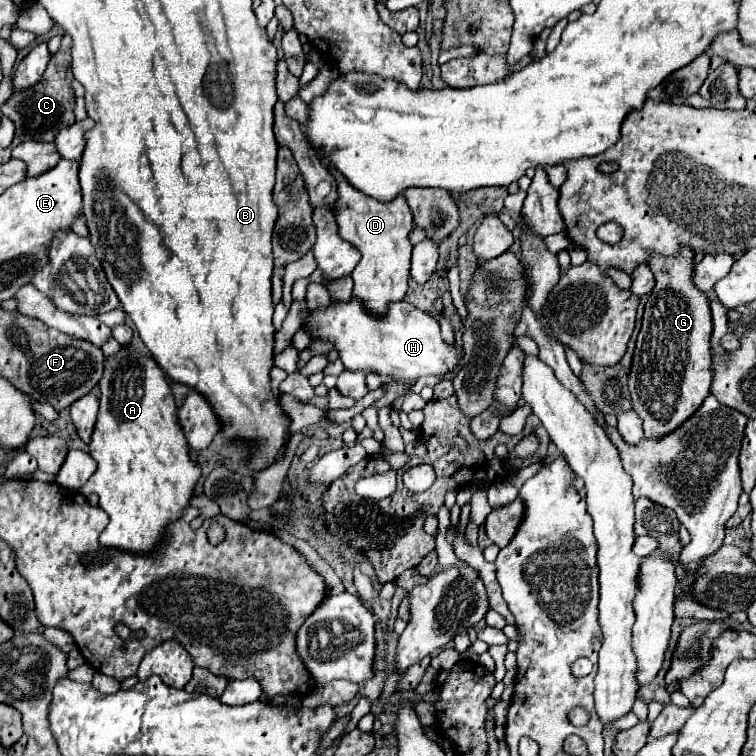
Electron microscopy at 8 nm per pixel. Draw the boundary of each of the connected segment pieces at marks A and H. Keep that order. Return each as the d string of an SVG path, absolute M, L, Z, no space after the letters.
M122 347L118 355L114 357L106 357L106 373L102 375L100 379L100 391L102 391L102 397L100 397L100 413L98 413L98 421L96 421L96 427L94 427L94 433L92 433L92 439L90 439L90 455L94 457L94 461L98 463L98 469L94 471L94 475L88 479L88 483L81 487L78 491L84 496L90 495L90 493L96 493L100 497L100 507L108 513L110 517L110 523L106 525L106 529L100 533L100 545L102 547L110 547L110 549L120 549L120 551L128 551L128 553L138 553L138 555L152 555L152 553L160 553L166 549L166 533L168 533L168 527L172 521L178 521L184 513L184 509L190 505L190 499L194 495L194 487L200 479L200 465L194 463L188 455L188 443L186 443L186 437L182 433L182 427L178 423L178 413L176 413L176 403L174 403L174 397L172 397L172 391L166 383L166 377L162 373L162 369L156 365L156 361L152 357L146 357L144 353L138 353L134 347Z
M358 297L350 301L332 301L328 307L302 313L302 325L314 341L332 343L340 361L350 371L412 381L424 375L444 377L458 363L458 353L454 347L444 345L436 319L408 301L390 303L386 315L368 313Z

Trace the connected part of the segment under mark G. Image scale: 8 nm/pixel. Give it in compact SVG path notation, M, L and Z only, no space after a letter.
M682 249L678 257L654 255L650 259L656 287L646 301L628 377L632 407L644 421L646 437L658 437L682 425L710 391L712 317L708 297L692 283L692 257L692 249Z

